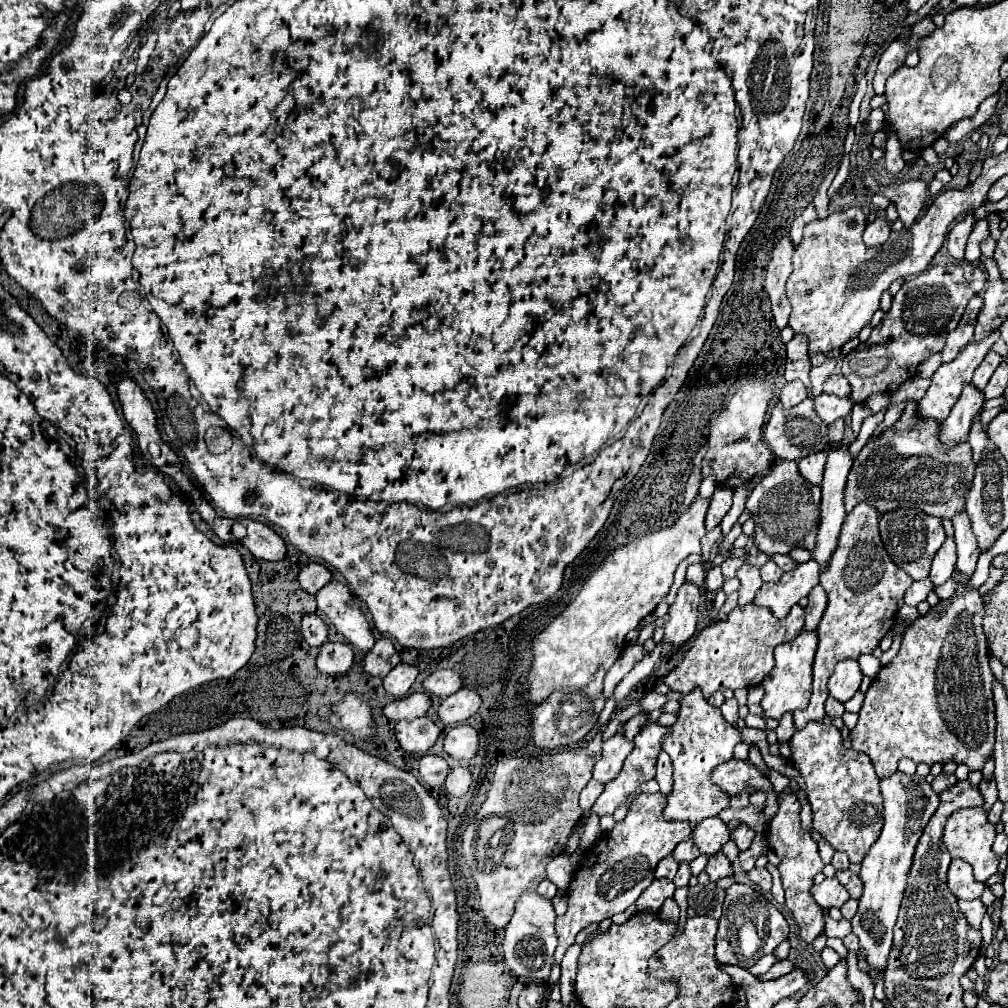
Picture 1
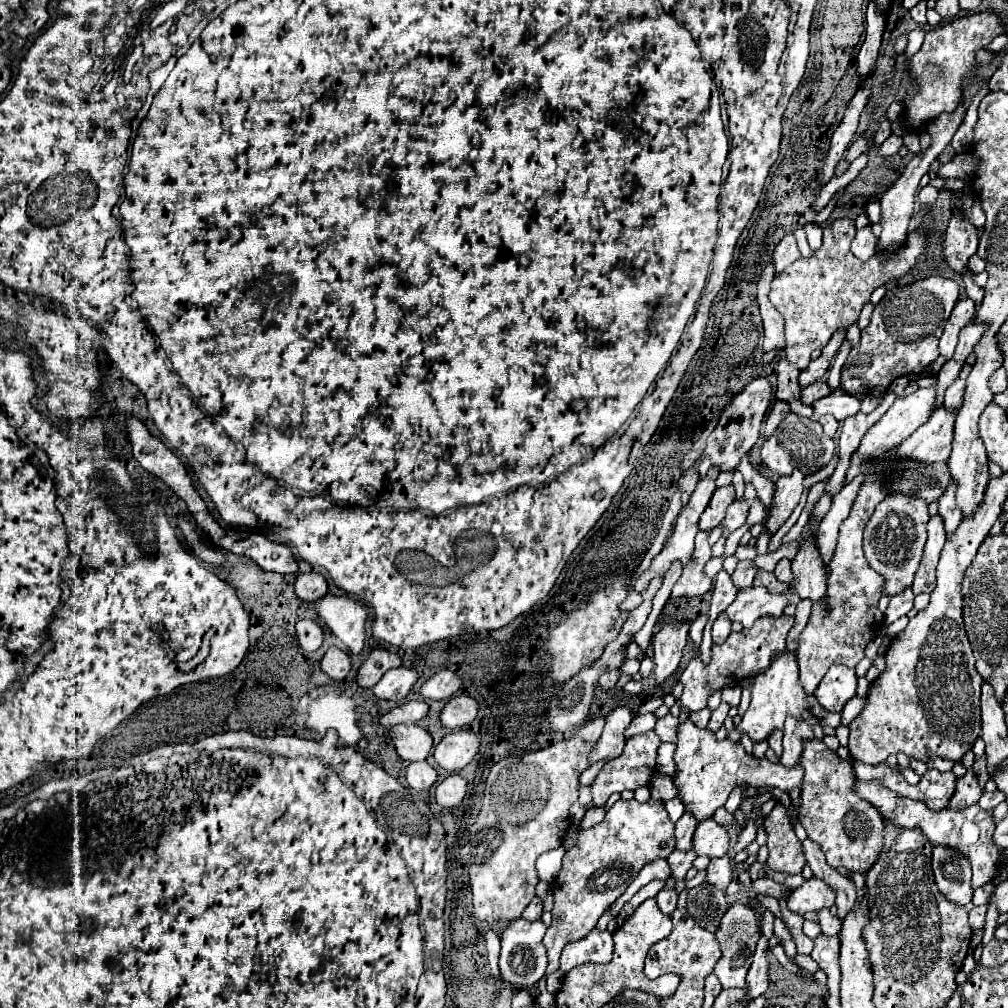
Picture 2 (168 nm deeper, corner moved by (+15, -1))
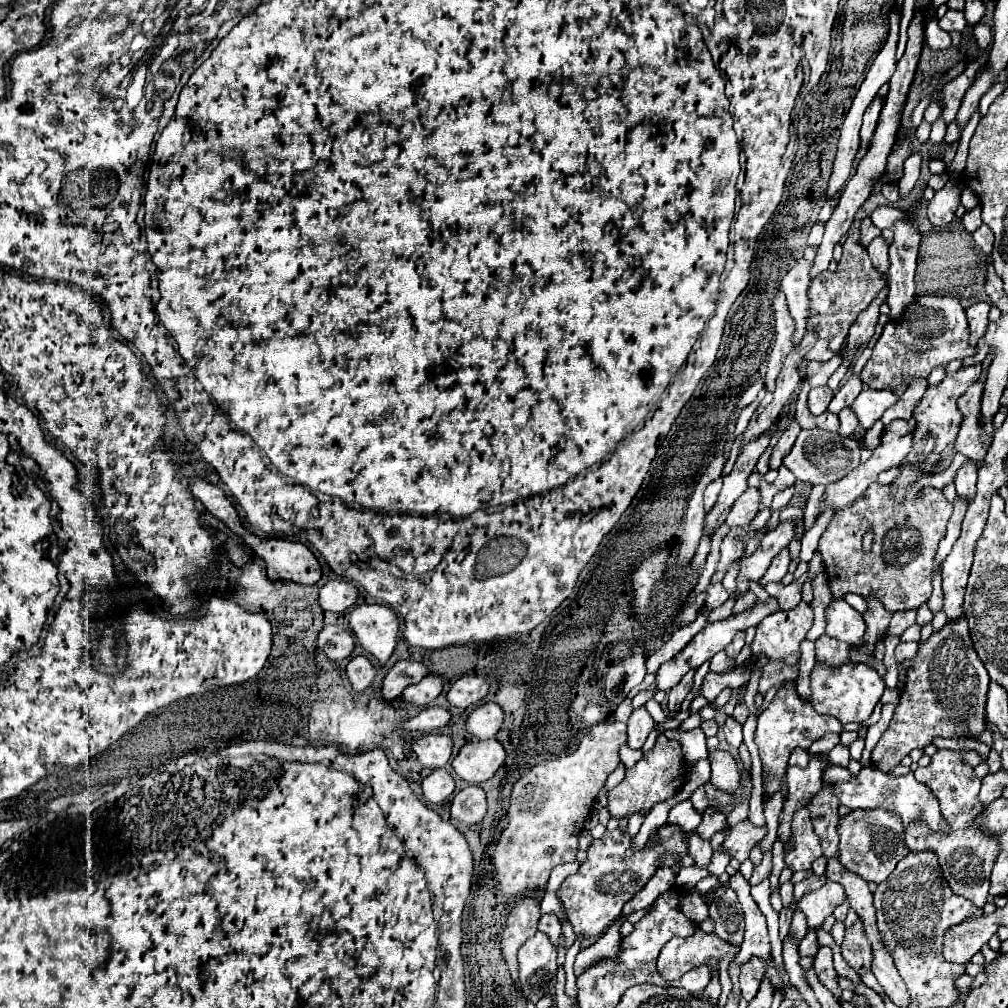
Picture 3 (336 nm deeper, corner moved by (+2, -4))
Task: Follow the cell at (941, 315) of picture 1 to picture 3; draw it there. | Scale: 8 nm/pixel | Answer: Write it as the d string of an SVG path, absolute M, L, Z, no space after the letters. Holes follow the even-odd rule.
M918 295L906 305L906 313L902 313L898 321L888 321L884 325L860 377L870 389L890 389L900 397L912 379L928 377L934 367L964 359L974 355L974 351L976 349L968 345L968 323L960 299L954 295Z

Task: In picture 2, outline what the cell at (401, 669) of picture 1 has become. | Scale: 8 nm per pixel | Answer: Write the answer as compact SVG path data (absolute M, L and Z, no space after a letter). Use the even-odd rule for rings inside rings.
M401 666L397 670L389 670L389 674L385 674L385 678L381 678L381 682L377 682L377 686L373 688L373 694L383 700L399 702L413 690L417 680L419 680L417 670Z

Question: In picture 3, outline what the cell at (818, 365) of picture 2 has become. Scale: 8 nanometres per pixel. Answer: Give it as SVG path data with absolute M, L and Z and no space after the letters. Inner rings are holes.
M882 289L878 293L878 297L870 303L868 309L864 309L858 319L852 323L850 331L848 331L848 345L842 353L842 359L852 359L860 347L864 343L868 343L868 339L874 335L874 327L876 327L876 321L878 321L878 315L880 315L880 305L886 301L886 291L888 289Z

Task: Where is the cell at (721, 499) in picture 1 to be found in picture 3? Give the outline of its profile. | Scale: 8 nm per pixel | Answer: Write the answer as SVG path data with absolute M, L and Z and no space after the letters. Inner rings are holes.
M748 487L738 497L738 501L732 505L732 509L726 517L726 525L728 527L744 527L754 519L756 513L758 513L758 489Z

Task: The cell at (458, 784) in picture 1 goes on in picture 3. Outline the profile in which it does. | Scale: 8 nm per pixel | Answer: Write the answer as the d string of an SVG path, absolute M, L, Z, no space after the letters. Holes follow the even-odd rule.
M470 785L458 791L452 799L450 815L464 825L472 825L484 819L486 815L486 793L480 785Z

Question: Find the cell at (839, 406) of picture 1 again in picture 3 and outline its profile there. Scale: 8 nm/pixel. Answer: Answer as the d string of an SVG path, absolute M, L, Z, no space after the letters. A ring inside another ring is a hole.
M862 389L860 395L856 397L856 401L850 405L850 409L854 409L860 425L864 429L870 429L882 417L882 413L888 407L892 407L896 401L898 401L898 397L888 389L882 389L882 391Z

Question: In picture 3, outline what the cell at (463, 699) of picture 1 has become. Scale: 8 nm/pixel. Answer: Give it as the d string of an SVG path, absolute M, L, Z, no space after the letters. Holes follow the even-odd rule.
M488 701L488 703L474 707L468 713L466 731L474 739L492 739L498 733L498 729L502 727L502 721L504 721L502 709L496 703Z

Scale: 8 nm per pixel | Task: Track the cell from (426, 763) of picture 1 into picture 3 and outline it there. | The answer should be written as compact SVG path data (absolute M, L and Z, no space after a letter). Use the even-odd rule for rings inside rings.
M434 769L422 781L422 793L428 803L442 803L454 793L454 779L446 769Z

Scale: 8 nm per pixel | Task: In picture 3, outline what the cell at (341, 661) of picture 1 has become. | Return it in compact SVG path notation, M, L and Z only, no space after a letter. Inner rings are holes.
M358 655L358 657L350 657L348 659L348 665L346 665L346 675L352 683L352 687L356 691L364 691L376 677L376 669L372 667L370 659L364 657L364 655Z

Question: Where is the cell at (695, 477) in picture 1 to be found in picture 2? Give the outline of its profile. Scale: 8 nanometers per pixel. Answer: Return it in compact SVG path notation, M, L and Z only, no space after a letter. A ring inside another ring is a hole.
M689 468L687 474L679 480L681 494L683 494L683 504L689 502L689 498L691 498L691 494L693 494L693 490L695 490L695 486L697 486L699 480L701 480L701 478L699 478L699 470L697 470L697 468Z

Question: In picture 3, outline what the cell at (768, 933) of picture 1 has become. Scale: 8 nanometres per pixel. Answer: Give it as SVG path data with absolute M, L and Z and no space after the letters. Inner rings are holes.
M752 957L748 963L740 967L740 989L746 1001L754 999L754 993L758 993L758 985L764 979L764 971L766 969L760 957Z

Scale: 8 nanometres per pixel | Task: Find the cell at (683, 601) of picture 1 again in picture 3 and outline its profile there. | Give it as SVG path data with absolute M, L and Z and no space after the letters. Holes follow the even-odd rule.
M690 669L690 673L686 673L682 677L682 681L668 691L668 709L670 709L670 717L674 717L680 711L680 703L684 701L684 697L690 693L692 689L692 679L694 679L694 671Z

